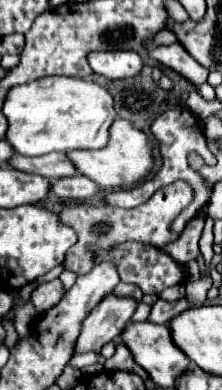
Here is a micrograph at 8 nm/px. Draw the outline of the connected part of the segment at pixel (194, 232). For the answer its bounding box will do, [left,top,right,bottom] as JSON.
[163,217,205,263]

